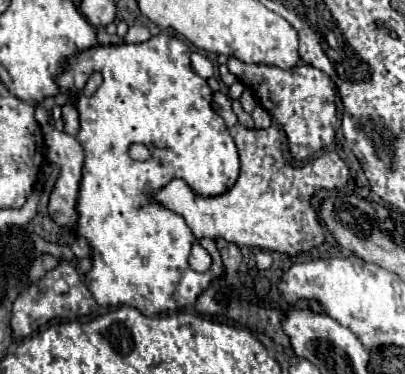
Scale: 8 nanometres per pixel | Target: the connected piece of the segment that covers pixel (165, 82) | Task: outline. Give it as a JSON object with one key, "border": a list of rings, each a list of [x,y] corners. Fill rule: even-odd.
{"border":[[[158,33],[148,41],[134,45],[94,45],[92,49],[84,49],[82,53],[72,55],[66,69],[56,75],[56,83],[62,93],[74,89],[80,91],[80,95],[72,99],[74,107],[80,113],[80,131],[76,139],[82,139],[82,147],[86,153],[78,199],[78,235],[84,235],[92,245],[94,265],[92,271],[86,273],[84,281],[92,291],[96,303],[132,305],[144,315],[192,309],[198,295],[210,285],[210,281],[224,273],[220,253],[212,239],[196,239],[186,221],[180,215],[158,205],[152,199],[152,193],[170,183],[174,177],[182,177],[196,193],[204,197],[220,195],[236,183],[240,161],[234,139],[224,119],[212,109],[212,89],[208,87],[206,79],[198,77],[192,71],[188,43],[180,37]],[[94,71],[100,71],[104,81],[94,95],[86,97],[82,95],[82,89]],[[132,143],[148,145],[152,153],[150,159],[130,159],[128,147]],[[196,241],[204,245],[204,249],[212,257],[212,267],[206,273],[196,273],[188,265],[188,255]]]}

